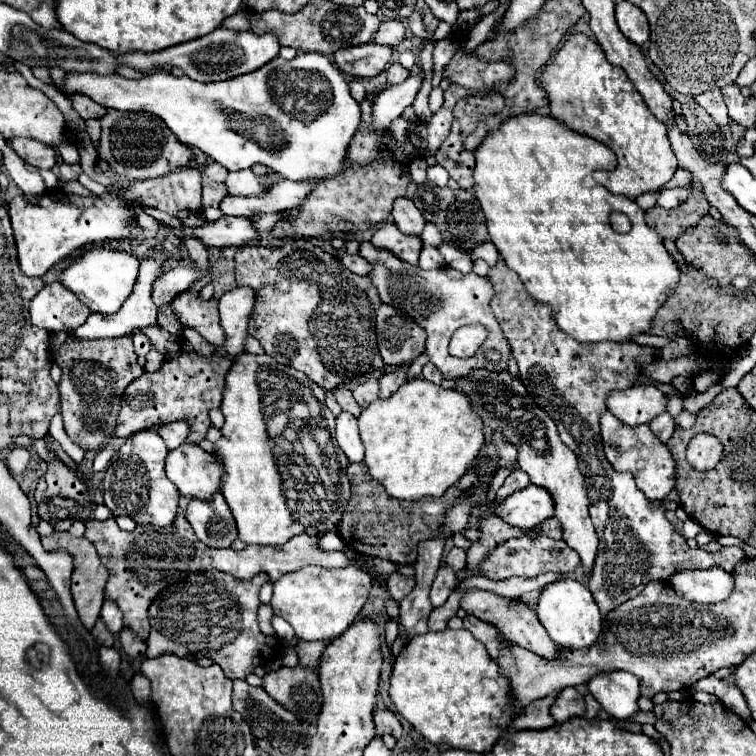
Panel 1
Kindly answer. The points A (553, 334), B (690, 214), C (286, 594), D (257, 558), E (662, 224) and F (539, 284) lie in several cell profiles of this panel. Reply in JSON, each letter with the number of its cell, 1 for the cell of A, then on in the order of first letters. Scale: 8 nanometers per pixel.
{"A":1,"B":2,"C":3,"D":4,"E":2,"F":5}

